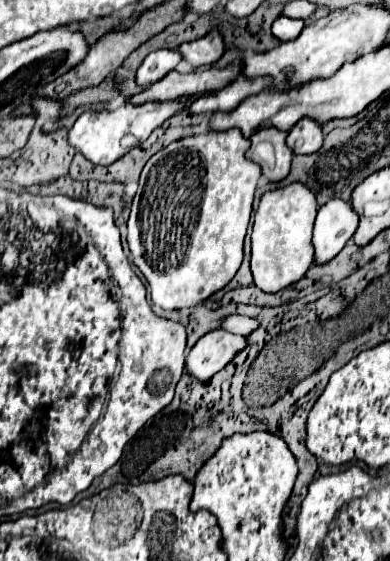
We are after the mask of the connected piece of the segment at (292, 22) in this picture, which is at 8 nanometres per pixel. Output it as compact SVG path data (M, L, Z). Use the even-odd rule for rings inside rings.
M277 17L275 23L273 23L273 35L279 39L279 41L291 41L293 37L297 37L305 27L305 21L303 19L291 19L291 17Z

